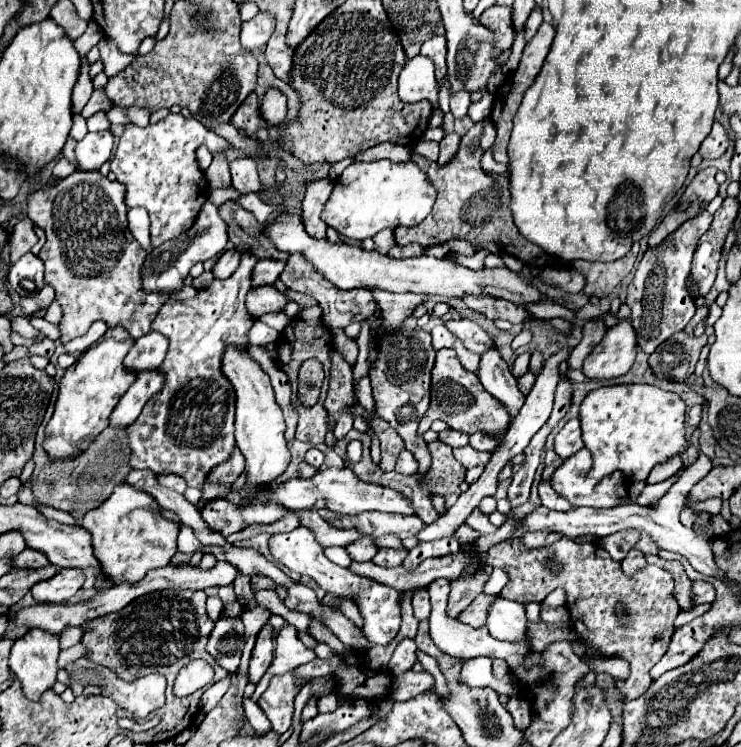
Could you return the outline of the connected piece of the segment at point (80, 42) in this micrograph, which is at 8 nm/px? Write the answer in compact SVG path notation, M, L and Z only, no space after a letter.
M91 20L89 26L87 26L87 30L85 30L85 34L79 36L73 44L75 44L75 48L77 48L79 54L87 54L101 40L101 36L103 36L101 28L95 24L95 20Z

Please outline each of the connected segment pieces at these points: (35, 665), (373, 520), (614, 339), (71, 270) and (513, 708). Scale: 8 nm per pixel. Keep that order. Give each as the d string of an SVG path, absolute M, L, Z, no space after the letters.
M29 628L27 634L19 636L13 642L11 654L9 654L9 668L15 674L15 678L23 684L23 692L25 696L29 696L29 700L39 700L39 696L55 684L57 656L59 656L59 636L47 630Z
M363 512L355 516L335 514L329 524L339 530L355 528L359 534L367 536L387 536L395 534L401 540L415 536L425 528L425 522L419 516L403 516L403 514L383 514L383 512Z
M631 318L611 326L605 338L583 362L583 372L591 380L607 380L623 376L631 370L637 356L637 334Z
M75 170L71 176L31 192L27 206L27 216L47 234L39 258L45 262L45 284L55 288L63 308L61 342L83 336L95 320L105 320L109 328L123 326L133 338L151 332L151 322L169 296L145 294L141 288L139 268L147 252L127 230L125 184L109 180L101 172Z
M511 696L509 704L507 704L507 710L509 714L513 716L515 720L515 726L519 730L525 730L529 726L529 716L531 716L531 706L529 706L529 700L525 696Z

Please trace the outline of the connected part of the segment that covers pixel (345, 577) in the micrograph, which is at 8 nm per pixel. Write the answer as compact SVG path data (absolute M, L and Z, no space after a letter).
M305 526L295 528L293 532L287 534L275 534L269 542L269 548L275 556L275 560L283 566L287 566L293 572L311 576L325 592L335 594L335 596L349 596L357 606L359 612L365 620L363 624L363 636L371 642L371 644L389 644L395 634L399 632L401 626L401 608L399 608L399 592L387 584L381 584L373 578L365 578L359 574L353 574L349 568L337 566L333 564L325 554L323 548L319 546L319 542L315 540L313 532Z

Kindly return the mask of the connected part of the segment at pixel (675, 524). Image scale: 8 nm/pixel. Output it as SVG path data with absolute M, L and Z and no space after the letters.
M697 428L689 442L699 453L699 458L695 464L691 464L683 476L675 482L675 486L671 486L671 490L659 500L659 504L655 506L639 506L639 504L623 504L623 506L615 506L615 508L573 508L571 512L551 512L549 508L537 508L535 512L527 514L523 518L523 530L541 530L541 532L561 532L563 536L609 536L613 532L619 532L619 530L639 530L639 532L647 532L651 536L651 540L655 544L659 544L661 548L665 550L671 550L671 552L677 552L681 556L685 556L691 566L699 572L703 572L705 576L719 576L719 568L715 568L715 562L711 562L711 548L707 544L707 540L703 540L703 536L695 534L693 528L687 528L679 522L679 512L681 512L681 506L685 502L685 496L689 494L689 490L703 478L709 474L709 470L713 468L711 460L700 451L699 446L700 431Z

